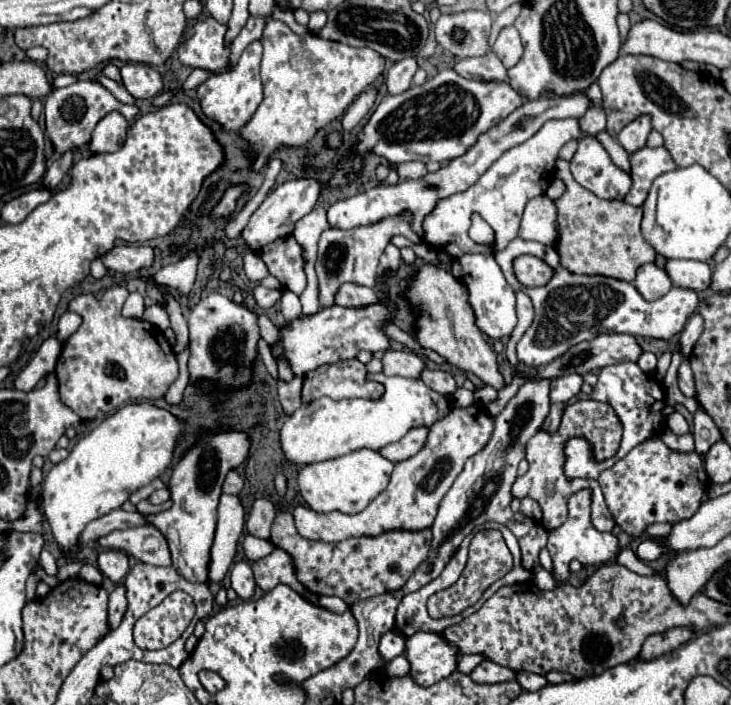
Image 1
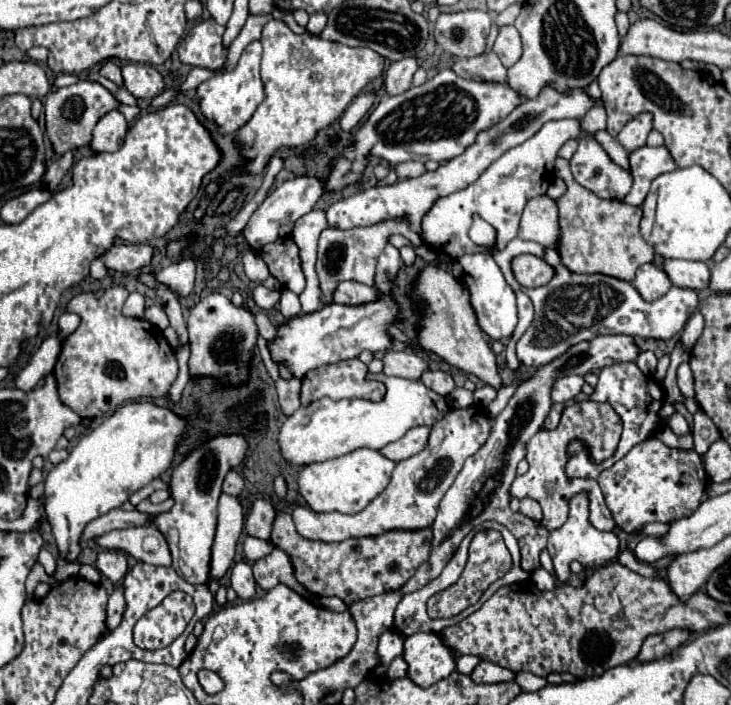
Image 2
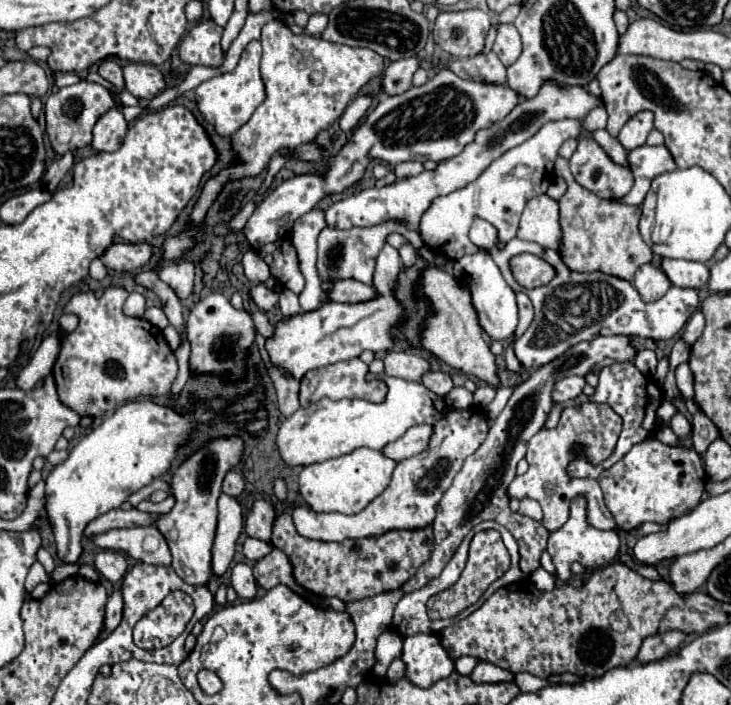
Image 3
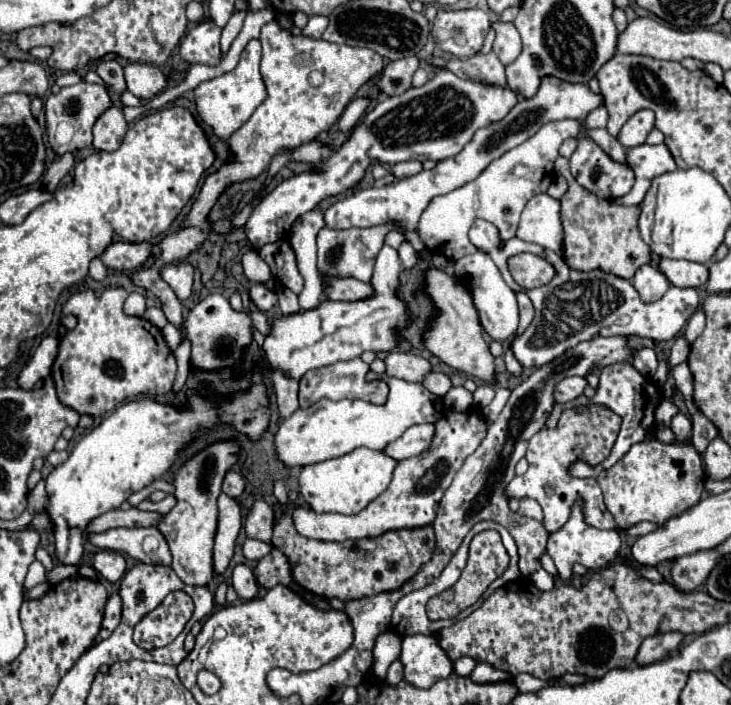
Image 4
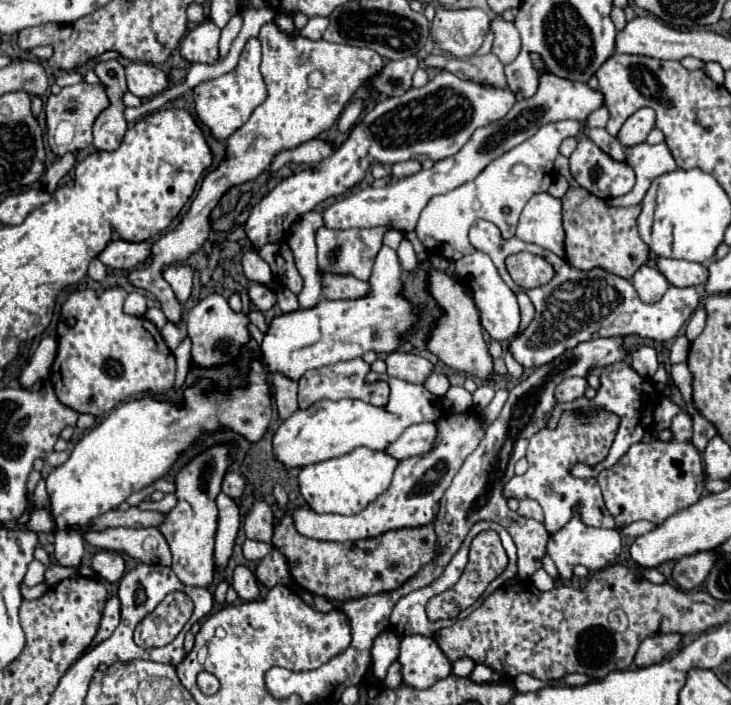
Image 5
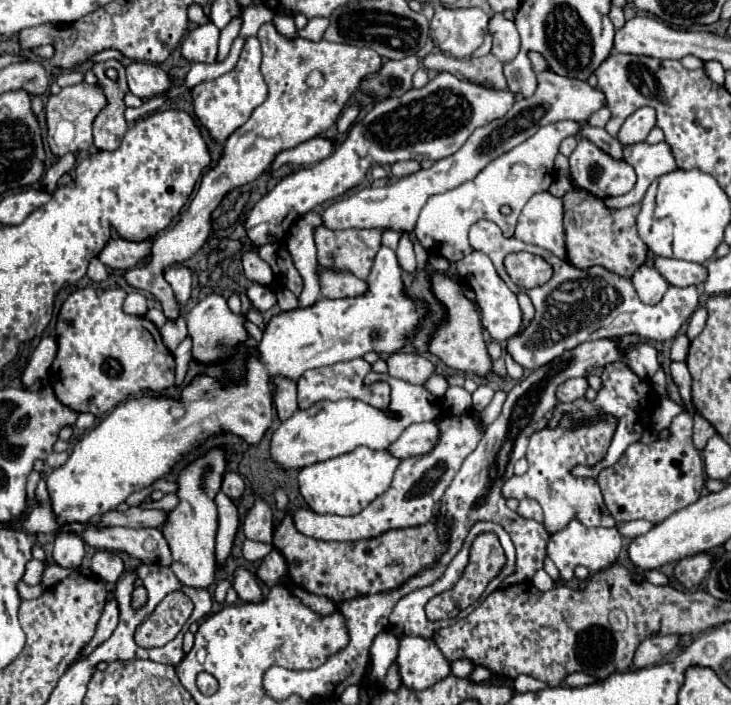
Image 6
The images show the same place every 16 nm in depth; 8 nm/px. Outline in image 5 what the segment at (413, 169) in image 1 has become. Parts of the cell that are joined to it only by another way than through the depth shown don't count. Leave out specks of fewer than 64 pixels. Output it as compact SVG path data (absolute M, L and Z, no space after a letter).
M408 160L408 162L398 162L392 166L392 174L396 178L406 178L406 176L412 176L416 172L422 170L422 164L418 160Z

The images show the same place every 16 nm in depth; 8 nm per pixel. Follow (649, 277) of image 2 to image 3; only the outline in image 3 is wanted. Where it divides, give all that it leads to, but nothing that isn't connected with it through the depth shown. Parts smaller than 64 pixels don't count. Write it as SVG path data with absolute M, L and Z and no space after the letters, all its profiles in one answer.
M644 264L638 268L636 276L636 290L640 292L644 302L654 302L660 296L664 296L668 292L668 288L672 286L668 276L654 264Z

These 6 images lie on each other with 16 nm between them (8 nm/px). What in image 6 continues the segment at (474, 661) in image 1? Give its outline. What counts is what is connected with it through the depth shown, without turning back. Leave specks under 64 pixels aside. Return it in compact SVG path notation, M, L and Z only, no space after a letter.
M462 658L462 660L452 662L452 674L458 676L458 678L468 678L472 670L474 670L474 664L468 658Z

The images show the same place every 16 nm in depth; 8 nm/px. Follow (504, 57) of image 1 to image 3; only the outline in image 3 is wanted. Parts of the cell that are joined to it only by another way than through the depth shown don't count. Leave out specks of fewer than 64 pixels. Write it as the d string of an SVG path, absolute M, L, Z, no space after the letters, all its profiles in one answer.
M504 24L498 28L498 36L496 36L492 50L498 54L504 66L512 66L520 58L522 42L520 42L520 34L516 32L512 24Z

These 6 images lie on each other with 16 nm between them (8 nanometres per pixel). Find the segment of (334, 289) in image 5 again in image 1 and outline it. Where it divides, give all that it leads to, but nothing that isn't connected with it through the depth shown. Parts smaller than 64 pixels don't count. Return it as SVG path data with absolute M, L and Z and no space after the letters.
M344 284L336 296L336 304L342 308L366 308L378 304L378 296L372 288L360 288L358 284Z

